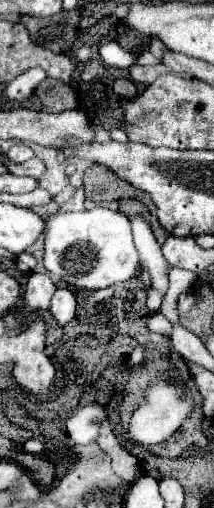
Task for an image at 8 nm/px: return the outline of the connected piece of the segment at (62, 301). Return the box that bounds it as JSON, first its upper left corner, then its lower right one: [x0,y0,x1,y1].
[50,287,76,325]

